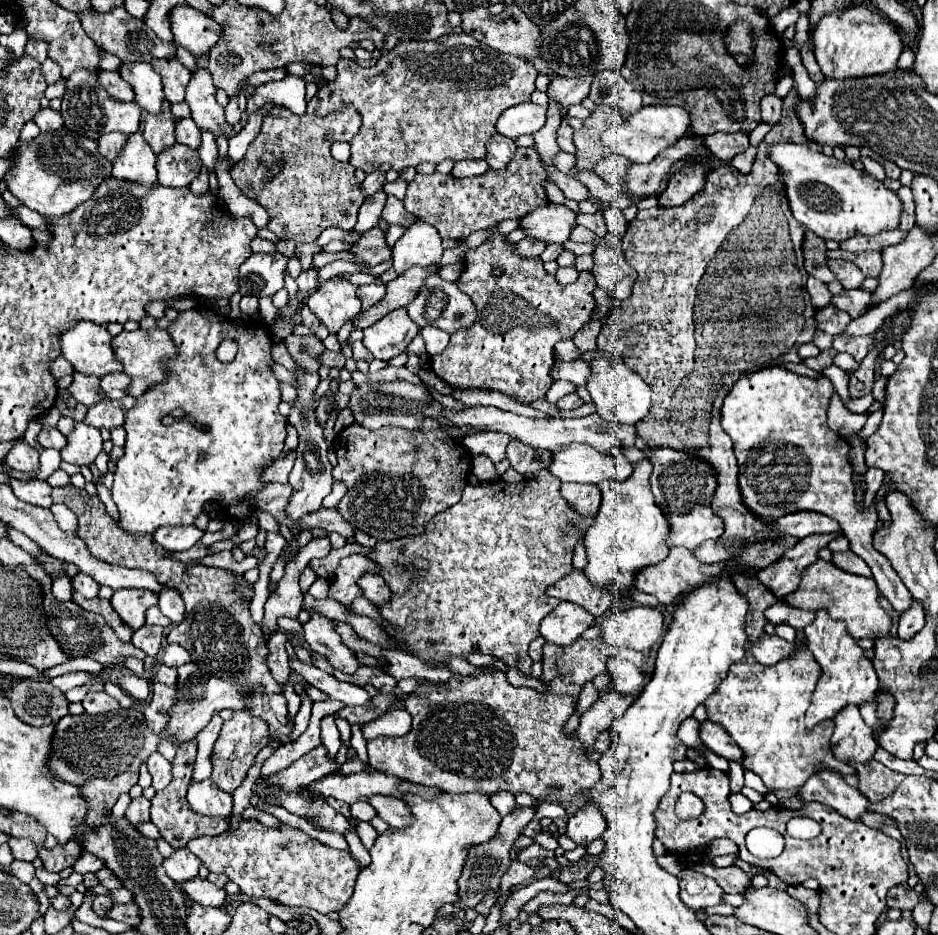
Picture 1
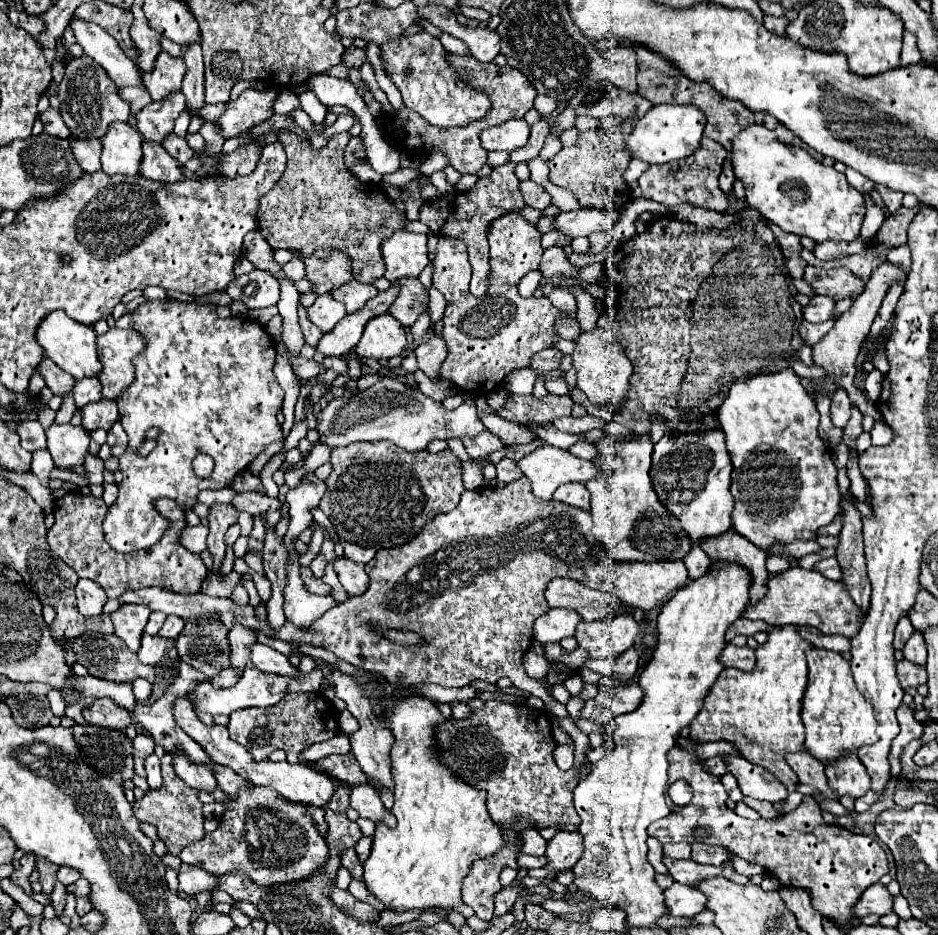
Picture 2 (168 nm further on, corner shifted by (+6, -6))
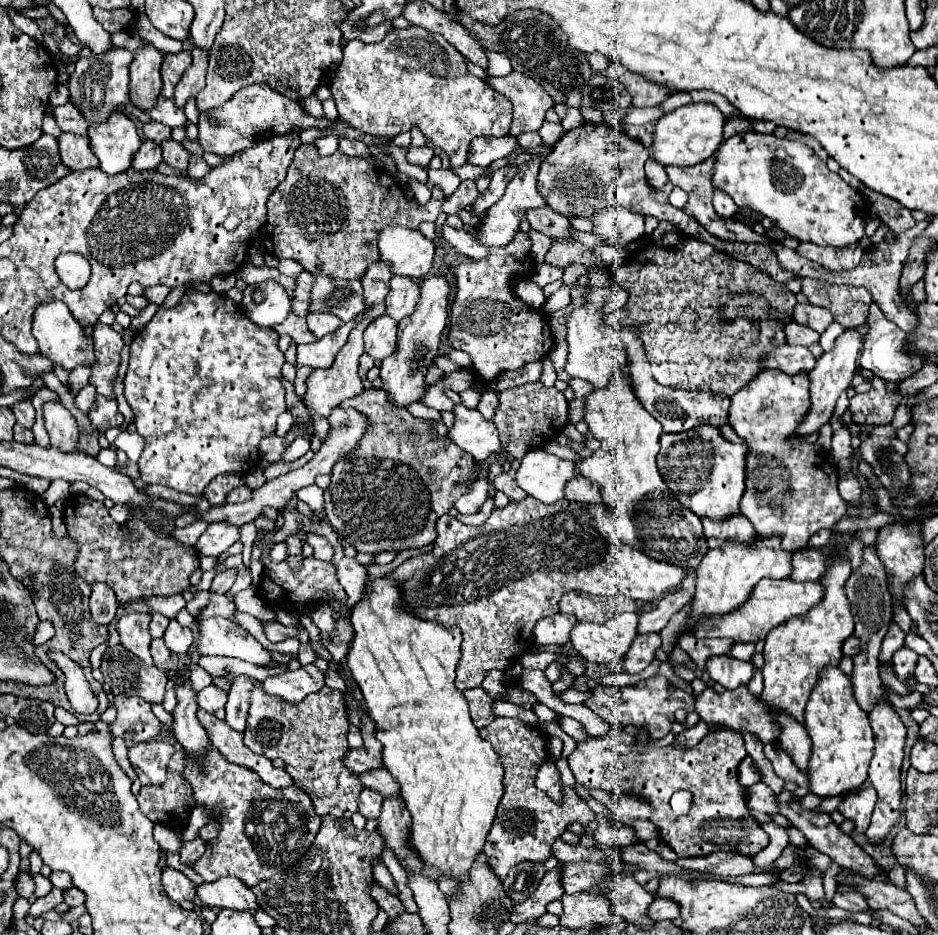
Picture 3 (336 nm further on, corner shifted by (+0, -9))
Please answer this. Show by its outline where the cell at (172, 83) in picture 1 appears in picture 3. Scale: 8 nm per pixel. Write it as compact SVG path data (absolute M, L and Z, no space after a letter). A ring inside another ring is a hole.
M181 50L177 54L163 56L163 62L161 62L161 78L163 78L161 96L163 98L173 98L173 90L189 66L191 66L191 52L189 50Z

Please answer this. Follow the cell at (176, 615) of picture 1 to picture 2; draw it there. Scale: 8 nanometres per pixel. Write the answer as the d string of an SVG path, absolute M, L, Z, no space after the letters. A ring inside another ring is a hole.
M169 615L159 631L161 637L169 637L169 639L175 639L183 629L183 619L175 619L175 615Z

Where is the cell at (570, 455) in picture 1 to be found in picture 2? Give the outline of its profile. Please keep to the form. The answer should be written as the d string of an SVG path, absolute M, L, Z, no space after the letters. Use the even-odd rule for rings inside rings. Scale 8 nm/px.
M543 445L517 463L525 477L529 477L533 495L551 499L553 491L563 483L587 483L599 475L593 461L579 459L569 451Z

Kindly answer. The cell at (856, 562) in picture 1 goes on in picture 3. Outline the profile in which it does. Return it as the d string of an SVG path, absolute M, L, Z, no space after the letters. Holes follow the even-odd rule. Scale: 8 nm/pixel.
M815 548L797 550L793 554L793 574L789 580L793 582L817 582L825 572L825 556Z

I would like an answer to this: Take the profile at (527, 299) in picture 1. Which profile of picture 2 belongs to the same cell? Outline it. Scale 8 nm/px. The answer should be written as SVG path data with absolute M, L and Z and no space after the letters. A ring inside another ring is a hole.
M509 213L495 219L487 231L489 239L489 289L483 297L469 293L471 265L467 259L467 245L461 239L439 237L437 257L433 261L433 285L445 295L447 309L443 315L443 337L447 343L447 357L439 369L441 377L455 383L459 389L479 397L497 389L513 369L529 367L531 357L561 341L555 323L565 317L549 297L521 297L517 283L527 271L538 268L543 255L541 235L523 215Z

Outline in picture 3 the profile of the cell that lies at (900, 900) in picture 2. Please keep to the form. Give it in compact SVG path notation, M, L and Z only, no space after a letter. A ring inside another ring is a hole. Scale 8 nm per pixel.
M895 862L893 864L893 868L889 870L889 882L893 882L897 888L905 888L905 868L899 864L899 862Z

